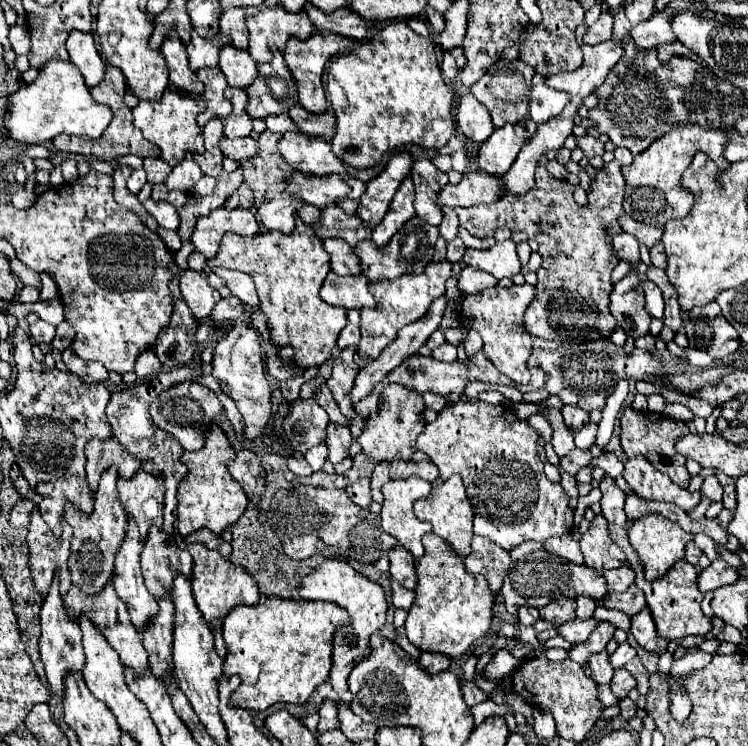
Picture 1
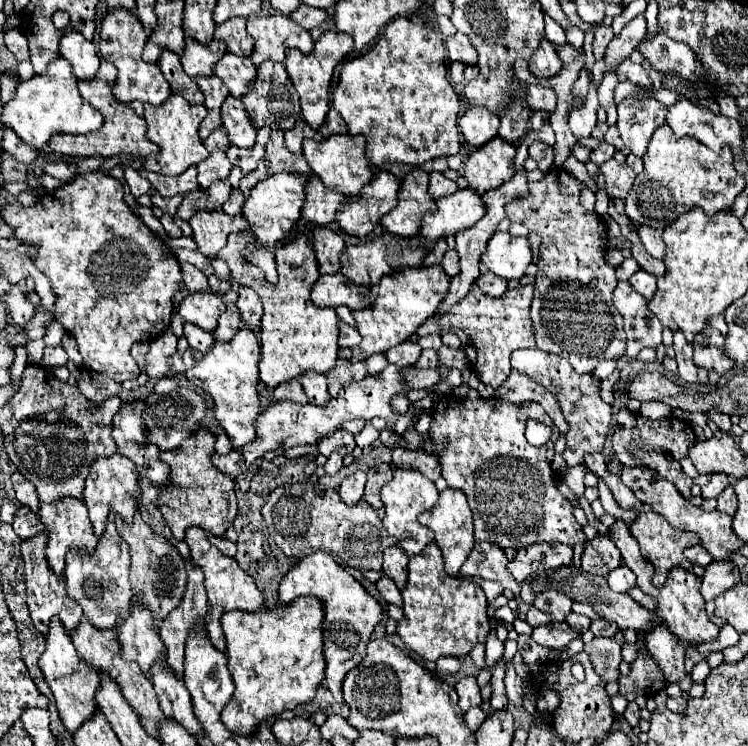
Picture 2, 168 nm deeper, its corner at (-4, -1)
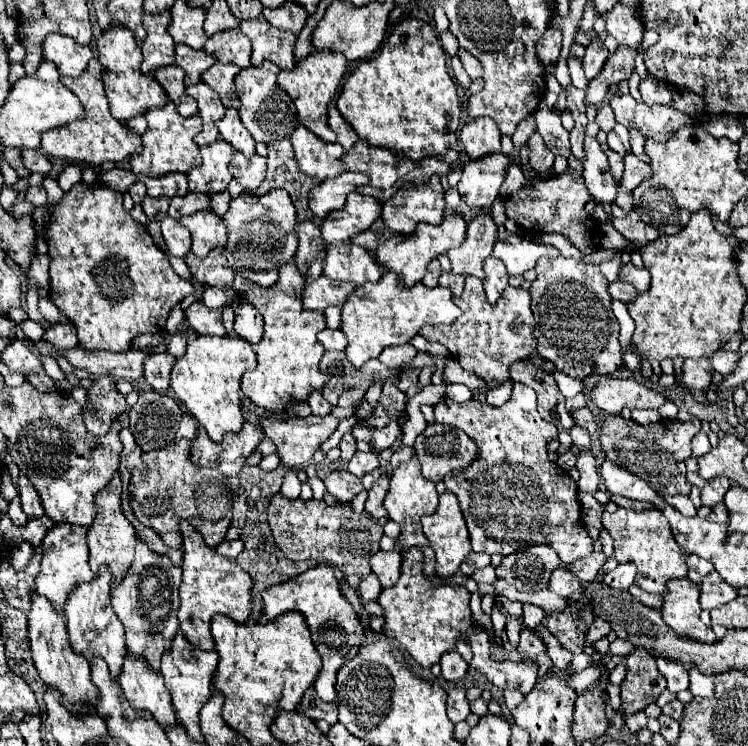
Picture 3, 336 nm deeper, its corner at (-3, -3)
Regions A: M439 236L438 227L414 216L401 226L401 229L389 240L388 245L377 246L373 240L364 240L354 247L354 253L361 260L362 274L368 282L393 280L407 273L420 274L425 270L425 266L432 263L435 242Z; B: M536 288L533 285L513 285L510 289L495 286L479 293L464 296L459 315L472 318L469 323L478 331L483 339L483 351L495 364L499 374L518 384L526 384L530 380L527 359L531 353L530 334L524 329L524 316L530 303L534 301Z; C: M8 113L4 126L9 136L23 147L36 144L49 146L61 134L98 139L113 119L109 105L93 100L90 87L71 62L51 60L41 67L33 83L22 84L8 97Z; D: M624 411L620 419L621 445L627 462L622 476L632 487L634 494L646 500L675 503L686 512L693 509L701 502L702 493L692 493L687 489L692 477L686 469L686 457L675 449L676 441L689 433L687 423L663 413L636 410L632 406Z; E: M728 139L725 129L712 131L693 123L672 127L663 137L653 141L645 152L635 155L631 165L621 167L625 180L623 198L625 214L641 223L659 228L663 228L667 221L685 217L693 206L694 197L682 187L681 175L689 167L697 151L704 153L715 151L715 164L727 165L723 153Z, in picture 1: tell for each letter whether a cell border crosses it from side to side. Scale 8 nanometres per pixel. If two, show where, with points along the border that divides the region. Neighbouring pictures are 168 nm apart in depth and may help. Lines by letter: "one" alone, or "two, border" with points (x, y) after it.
A: one
B: one
C: one
D: two, border (627, 458), (643, 455), (656, 468), (686, 488)
E: one

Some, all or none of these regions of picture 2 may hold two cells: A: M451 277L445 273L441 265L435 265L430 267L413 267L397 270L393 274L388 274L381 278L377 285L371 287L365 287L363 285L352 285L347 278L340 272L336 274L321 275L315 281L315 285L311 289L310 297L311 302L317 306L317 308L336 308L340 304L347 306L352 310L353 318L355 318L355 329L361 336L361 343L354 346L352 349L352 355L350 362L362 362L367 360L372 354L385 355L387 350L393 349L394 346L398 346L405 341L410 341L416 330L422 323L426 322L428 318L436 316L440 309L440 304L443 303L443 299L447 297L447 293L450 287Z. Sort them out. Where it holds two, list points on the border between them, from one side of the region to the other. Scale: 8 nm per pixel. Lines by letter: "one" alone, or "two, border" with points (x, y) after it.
A: two, border (370, 287), (368, 304), (362, 309), (352, 311)

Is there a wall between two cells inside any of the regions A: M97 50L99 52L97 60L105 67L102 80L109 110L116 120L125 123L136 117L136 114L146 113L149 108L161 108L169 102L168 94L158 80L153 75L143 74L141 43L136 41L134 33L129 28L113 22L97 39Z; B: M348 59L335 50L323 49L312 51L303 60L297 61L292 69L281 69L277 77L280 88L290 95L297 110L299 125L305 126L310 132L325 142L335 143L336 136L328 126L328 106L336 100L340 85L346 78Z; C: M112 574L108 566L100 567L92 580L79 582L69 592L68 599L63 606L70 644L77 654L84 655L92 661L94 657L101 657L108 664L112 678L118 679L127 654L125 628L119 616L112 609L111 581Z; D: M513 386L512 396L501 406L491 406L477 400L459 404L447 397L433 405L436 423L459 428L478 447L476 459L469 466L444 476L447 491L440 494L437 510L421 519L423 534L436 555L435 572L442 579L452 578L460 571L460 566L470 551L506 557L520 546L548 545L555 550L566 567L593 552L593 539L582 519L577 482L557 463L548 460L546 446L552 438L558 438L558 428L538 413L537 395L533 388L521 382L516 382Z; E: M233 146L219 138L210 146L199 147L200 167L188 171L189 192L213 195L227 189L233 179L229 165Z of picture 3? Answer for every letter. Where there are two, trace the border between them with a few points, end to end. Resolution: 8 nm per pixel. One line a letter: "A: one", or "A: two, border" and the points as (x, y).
A: one
B: one
C: one
D: two, border (447, 491), (451, 491), (457, 497), (472, 550)
E: one

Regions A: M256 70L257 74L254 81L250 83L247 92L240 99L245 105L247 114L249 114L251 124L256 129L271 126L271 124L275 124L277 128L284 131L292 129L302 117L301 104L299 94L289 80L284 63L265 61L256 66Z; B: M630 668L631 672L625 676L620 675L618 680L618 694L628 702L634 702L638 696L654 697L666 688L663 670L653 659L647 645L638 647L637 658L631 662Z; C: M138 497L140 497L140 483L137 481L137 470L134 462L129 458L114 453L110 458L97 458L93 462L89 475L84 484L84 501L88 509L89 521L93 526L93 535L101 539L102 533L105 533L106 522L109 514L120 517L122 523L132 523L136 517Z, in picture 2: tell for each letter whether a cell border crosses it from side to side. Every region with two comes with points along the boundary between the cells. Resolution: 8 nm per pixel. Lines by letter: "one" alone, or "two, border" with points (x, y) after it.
A: one
B: one
C: one

